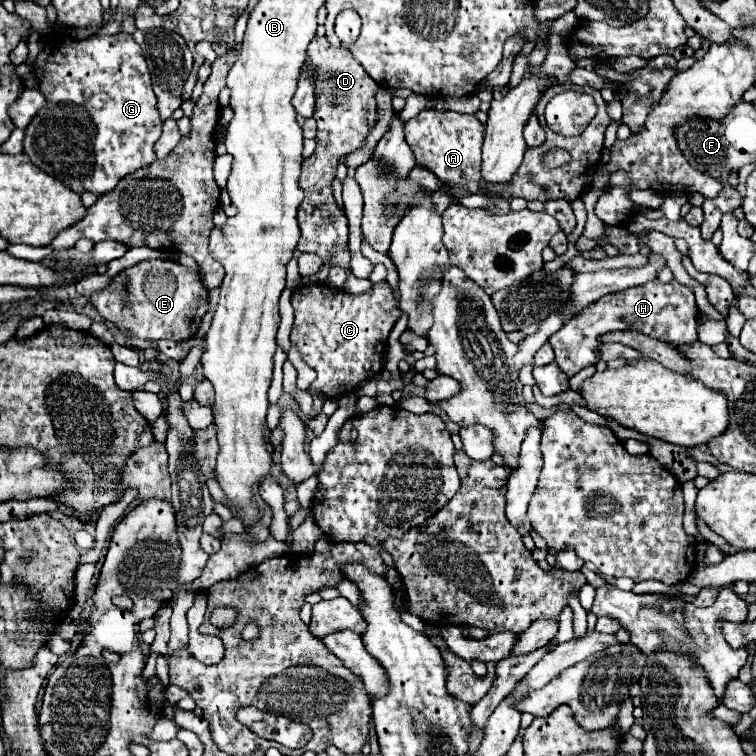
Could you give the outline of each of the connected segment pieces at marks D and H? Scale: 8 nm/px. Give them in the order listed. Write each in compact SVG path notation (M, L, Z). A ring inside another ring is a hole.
M314 38L308 46L308 60L316 68L316 110L314 120L318 122L316 150L302 162L302 190L306 192L304 202L298 210L298 224L302 230L300 252L312 252L322 258L324 264L348 268L348 222L344 210L336 204L330 182L336 176L336 166L344 154L354 152L362 146L362 140L376 124L376 100L374 94L378 84L366 74L360 62L346 48L332 46L326 38Z
M650 280L642 286L628 288L624 292L614 292L610 296L592 302L580 314L570 318L556 334L550 336L550 346L556 352L556 364L568 376L574 376L582 368L590 364L598 364L598 336L610 330L638 330L648 336L656 336L660 340L668 340L674 344L692 344L696 334L696 316L698 306L694 302L694 294L690 288L672 280L670 284L662 284L660 280Z

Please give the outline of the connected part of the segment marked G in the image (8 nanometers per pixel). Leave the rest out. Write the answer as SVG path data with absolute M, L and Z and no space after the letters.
M120 32L116 36L90 36L84 40L44 40L34 62L34 72L40 82L40 92L46 98L46 106L24 130L24 152L46 174L62 180L78 194L108 194L124 176L156 162L154 144L162 134L160 116L146 58L132 36L124 36L124 32Z

